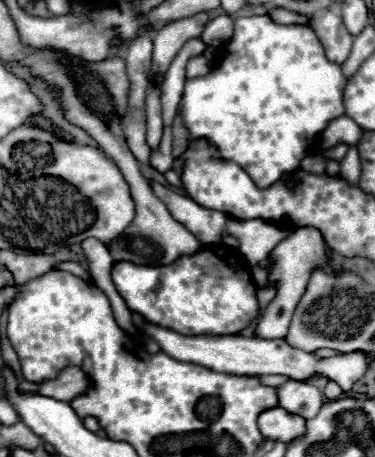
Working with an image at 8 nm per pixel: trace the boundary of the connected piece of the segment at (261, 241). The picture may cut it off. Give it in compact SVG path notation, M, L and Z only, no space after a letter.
M230 219L226 225L226 233L234 235L240 241L240 253L248 259L252 267L256 267L258 261L262 263L276 247L276 243L282 241L290 231L262 219Z

